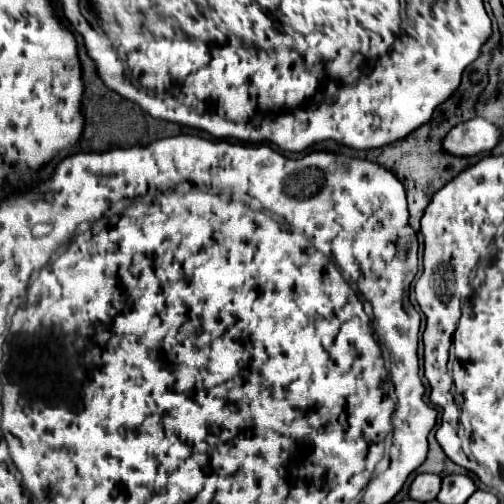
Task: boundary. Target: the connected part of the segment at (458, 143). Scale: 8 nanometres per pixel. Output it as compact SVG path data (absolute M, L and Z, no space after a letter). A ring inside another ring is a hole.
M472 118L448 132L444 138L444 150L454 156L476 156L480 152L494 150L500 138L502 132L492 122L484 118Z

